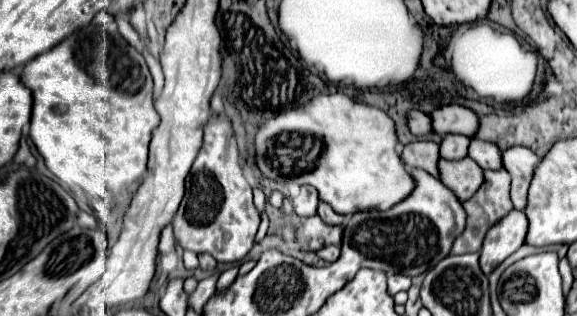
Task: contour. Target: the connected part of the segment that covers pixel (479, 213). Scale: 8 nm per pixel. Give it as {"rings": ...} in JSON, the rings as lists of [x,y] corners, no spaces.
{"rings":[[[500,169],[500,171],[484,171],[484,185],[478,189],[478,193],[464,201],[464,209],[468,213],[468,225],[466,225],[466,231],[454,241],[452,245],[452,255],[462,255],[462,253],[474,253],[474,251],[480,251],[482,249],[482,243],[484,243],[484,237],[486,237],[486,231],[496,225],[502,217],[506,217],[514,205],[512,205],[512,199],[510,199],[510,173],[506,169]]]}

